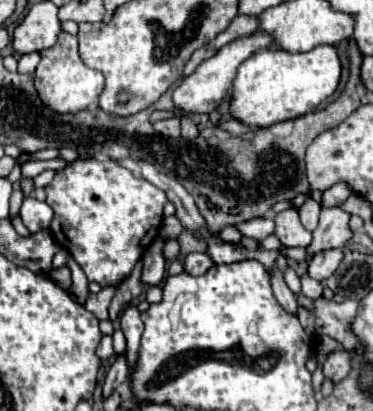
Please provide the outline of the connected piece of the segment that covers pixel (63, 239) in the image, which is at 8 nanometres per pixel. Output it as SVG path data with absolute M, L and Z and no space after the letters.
M75 159L65 169L55 173L53 181L45 187L45 193L47 203L55 213L51 223L55 241L73 255L73 259L85 271L87 279L97 281L101 287L119 287L121 281L129 277L145 249L155 241L163 223L163 207L167 203L167 197L159 187L147 179L137 179L129 169L113 159Z

